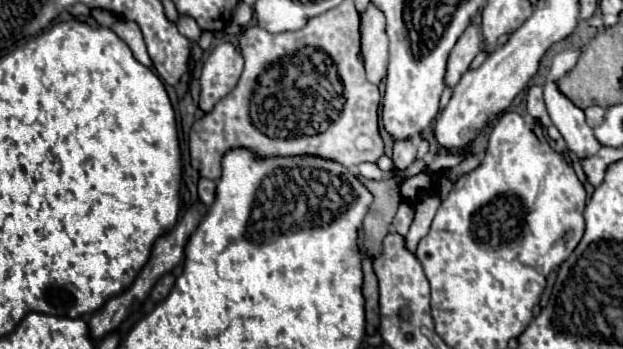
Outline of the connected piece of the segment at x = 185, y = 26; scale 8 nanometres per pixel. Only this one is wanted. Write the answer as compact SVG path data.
M180 17L180 19L178 19L178 23L176 23L176 27L178 27L178 31L180 31L186 39L190 39L190 41L198 43L202 29L198 29L196 21L190 21L190 17Z

